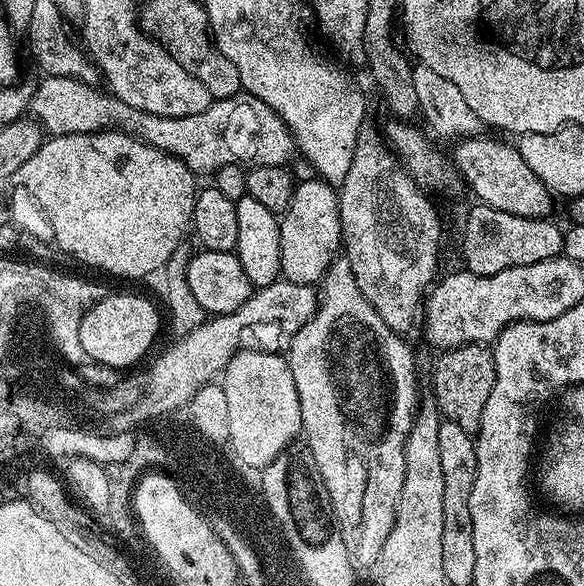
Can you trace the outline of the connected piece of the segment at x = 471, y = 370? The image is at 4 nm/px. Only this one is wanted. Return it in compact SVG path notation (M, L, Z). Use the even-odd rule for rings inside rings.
M467 343L465 347L454 347L439 352L436 368L432 371L430 389L436 398L441 416L461 429L475 432L482 421L482 409L494 389L494 357L491 346L483 343Z

